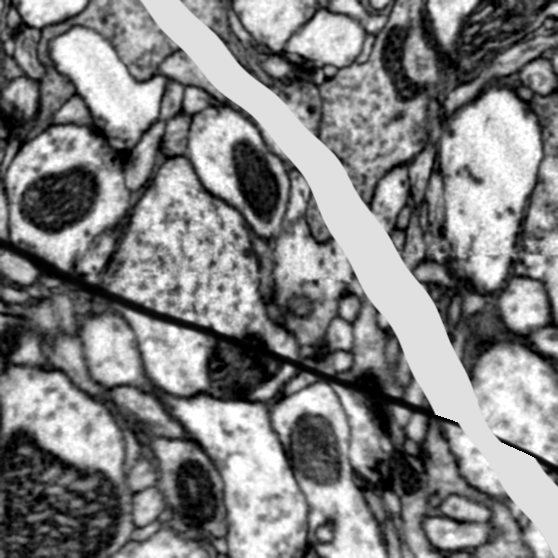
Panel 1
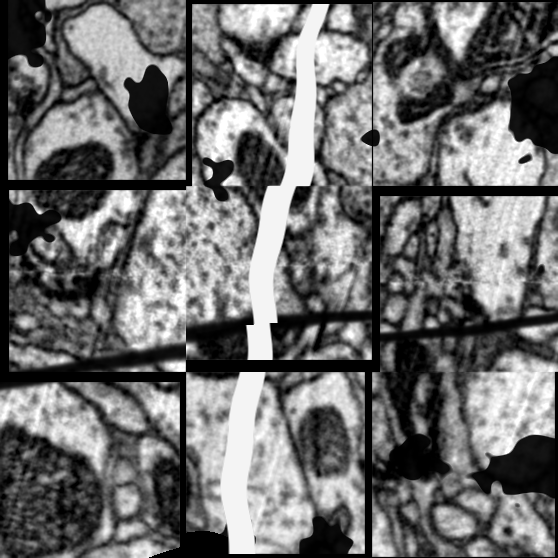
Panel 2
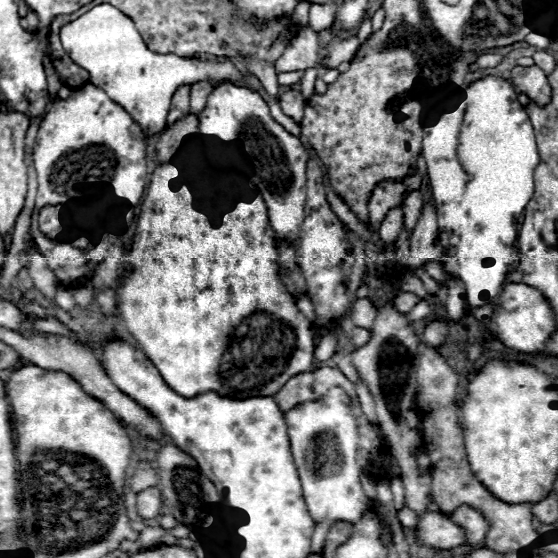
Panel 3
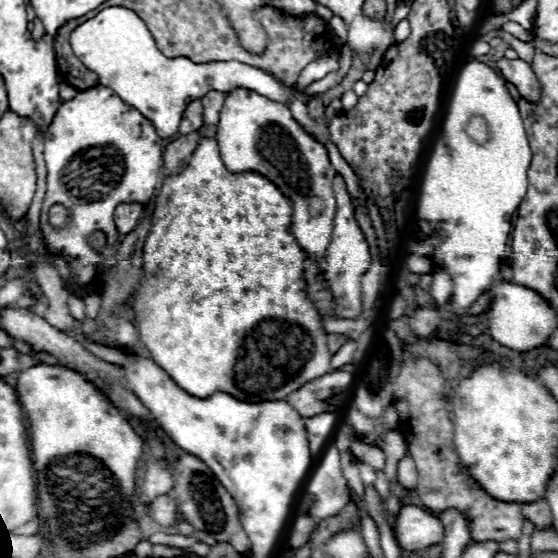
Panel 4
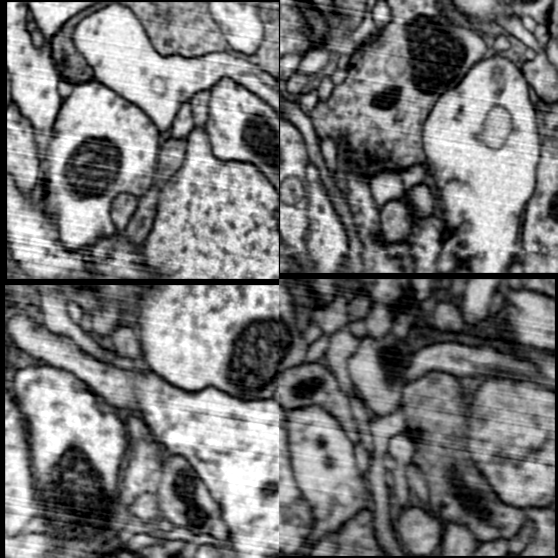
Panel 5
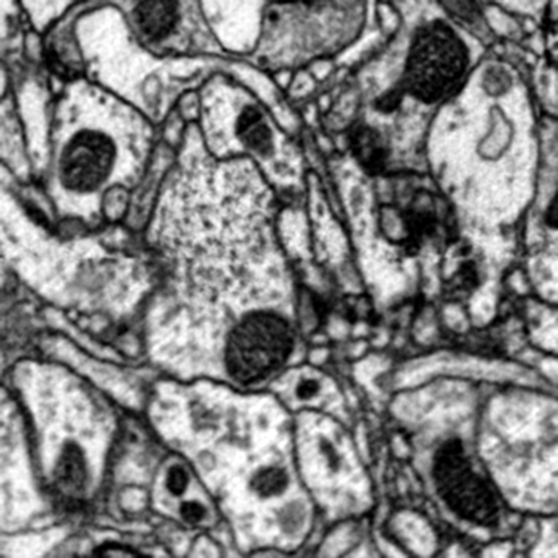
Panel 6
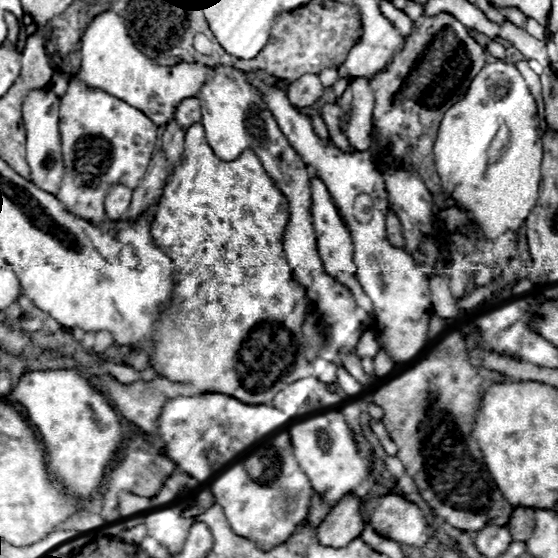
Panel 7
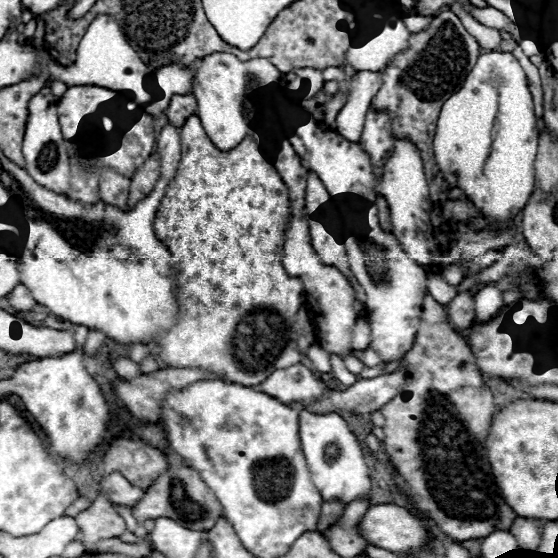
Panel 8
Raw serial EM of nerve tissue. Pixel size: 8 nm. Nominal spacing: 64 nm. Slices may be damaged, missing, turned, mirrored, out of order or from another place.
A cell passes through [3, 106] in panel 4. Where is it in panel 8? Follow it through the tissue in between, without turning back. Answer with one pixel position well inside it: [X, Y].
[10, 63]

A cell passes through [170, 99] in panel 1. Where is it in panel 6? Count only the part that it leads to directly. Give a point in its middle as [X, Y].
[173, 128]

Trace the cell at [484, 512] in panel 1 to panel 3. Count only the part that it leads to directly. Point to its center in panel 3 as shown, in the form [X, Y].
[474, 524]

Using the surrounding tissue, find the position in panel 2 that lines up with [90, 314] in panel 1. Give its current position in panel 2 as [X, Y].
[92, 342]

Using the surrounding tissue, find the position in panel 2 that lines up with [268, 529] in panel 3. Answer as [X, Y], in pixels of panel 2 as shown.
[271, 519]

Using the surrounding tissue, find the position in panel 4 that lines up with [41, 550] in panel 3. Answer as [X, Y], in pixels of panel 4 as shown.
[53, 555]

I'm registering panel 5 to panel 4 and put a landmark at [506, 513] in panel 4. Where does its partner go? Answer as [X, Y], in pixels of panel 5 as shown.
[513, 515]

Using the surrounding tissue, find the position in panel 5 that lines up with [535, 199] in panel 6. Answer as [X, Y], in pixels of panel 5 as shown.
[535, 192]

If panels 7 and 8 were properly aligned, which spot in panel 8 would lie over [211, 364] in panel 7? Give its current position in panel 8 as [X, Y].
[204, 350]

